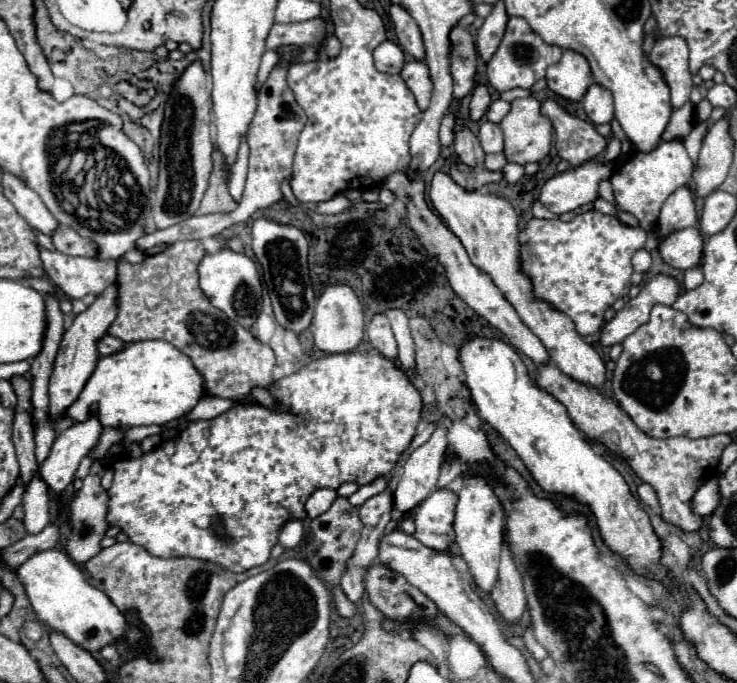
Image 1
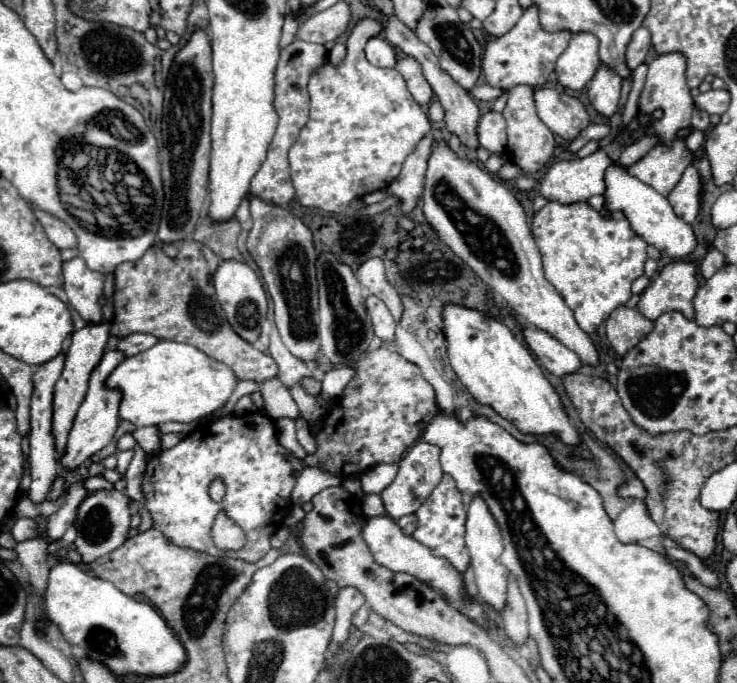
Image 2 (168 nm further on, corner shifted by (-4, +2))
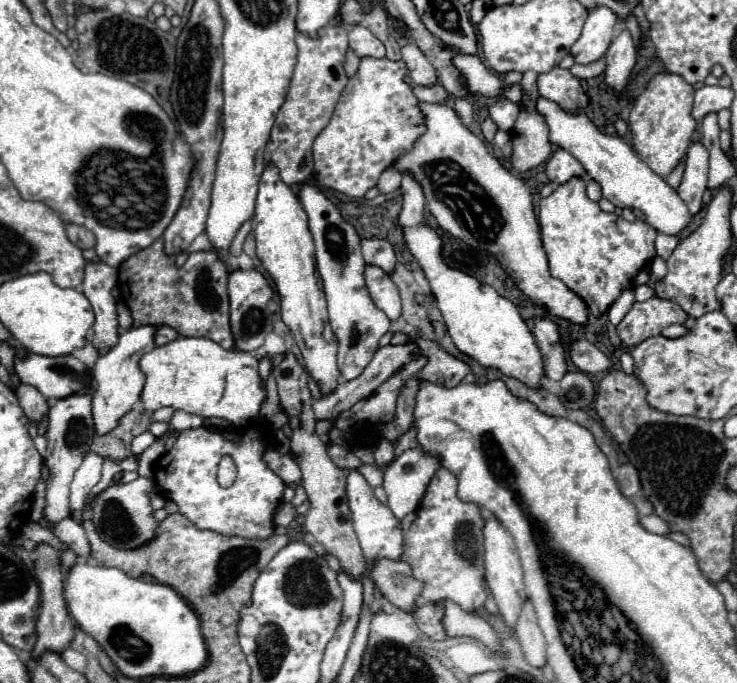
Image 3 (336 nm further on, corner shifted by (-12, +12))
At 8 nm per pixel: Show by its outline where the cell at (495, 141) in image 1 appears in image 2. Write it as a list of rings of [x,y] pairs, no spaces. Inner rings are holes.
[[[486,112],[478,122],[478,142],[492,154],[506,150],[506,122],[498,112]]]

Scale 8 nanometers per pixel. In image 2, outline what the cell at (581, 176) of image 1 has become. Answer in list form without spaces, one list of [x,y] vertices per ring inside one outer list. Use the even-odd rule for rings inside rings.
[[[602,150],[578,160],[558,160],[548,168],[540,194],[562,204],[584,202],[590,196],[604,194],[604,170],[610,164],[612,160]]]

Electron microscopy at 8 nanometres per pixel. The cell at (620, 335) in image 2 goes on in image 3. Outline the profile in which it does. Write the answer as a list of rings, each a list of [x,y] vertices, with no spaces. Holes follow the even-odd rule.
[[[654,296],[646,302],[634,302],[622,322],[616,326],[616,332],[624,346],[632,348],[650,336],[658,336],[670,324],[682,324],[690,328],[694,318],[688,316],[678,304]]]

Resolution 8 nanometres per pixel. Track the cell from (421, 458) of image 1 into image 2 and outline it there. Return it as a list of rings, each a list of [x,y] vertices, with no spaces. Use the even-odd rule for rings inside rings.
[[[416,442],[408,454],[404,454],[404,458],[400,460],[400,468],[398,474],[394,478],[394,482],[382,490],[380,498],[384,502],[386,508],[386,516],[390,516],[392,520],[400,520],[406,514],[414,514],[422,502],[432,494],[432,490],[438,486],[440,478],[442,478],[442,470],[440,470],[440,448],[426,444],[426,442]]]

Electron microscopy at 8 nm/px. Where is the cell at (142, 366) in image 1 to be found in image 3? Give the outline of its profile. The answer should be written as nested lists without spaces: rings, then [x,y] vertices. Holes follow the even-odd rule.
[[[180,336],[144,354],[138,364],[140,364],[140,370],[146,374],[146,384],[140,396],[146,412],[156,412],[162,406],[170,406],[174,410],[184,410],[204,418],[222,418],[232,422],[234,426],[246,426],[254,418],[258,418],[260,404],[264,402],[264,396],[266,396],[264,388],[260,388],[258,358],[250,352],[224,350],[220,344],[212,342],[210,338],[182,338]]]

